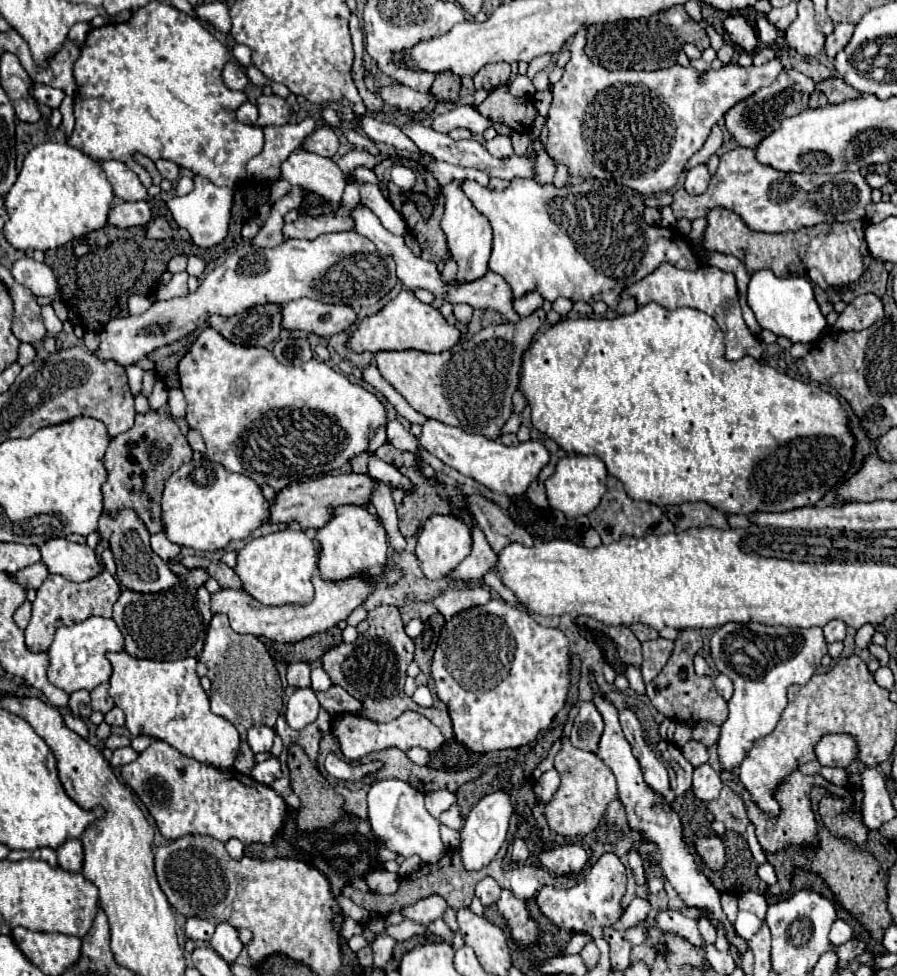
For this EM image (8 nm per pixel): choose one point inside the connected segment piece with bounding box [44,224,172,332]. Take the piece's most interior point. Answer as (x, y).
(124, 262)

